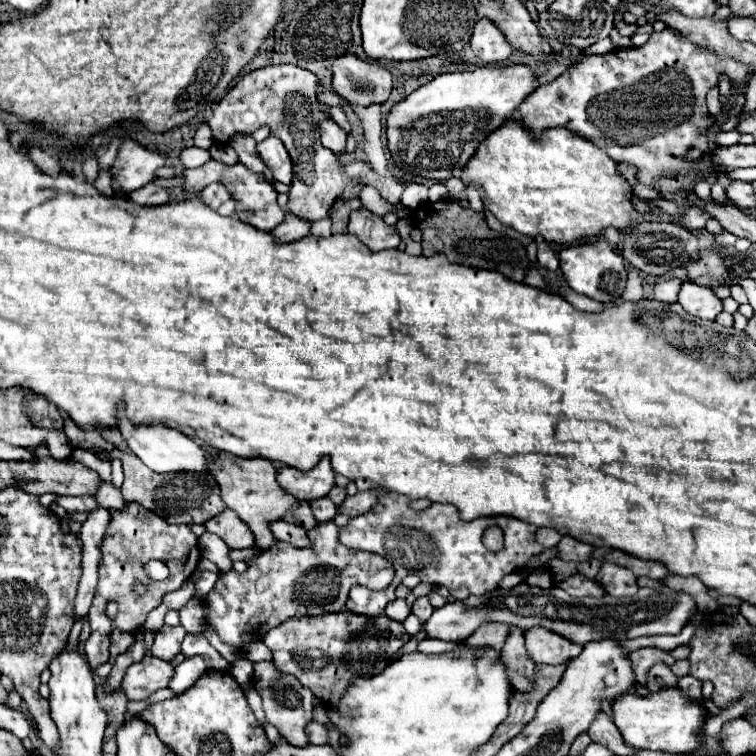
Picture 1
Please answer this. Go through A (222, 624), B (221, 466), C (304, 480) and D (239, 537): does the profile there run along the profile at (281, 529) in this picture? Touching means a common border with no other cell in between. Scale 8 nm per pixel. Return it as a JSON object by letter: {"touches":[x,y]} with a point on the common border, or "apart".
{"A":{"touches":[295,545]},"B":{"touches":[270,528]},"C":"apart","D":"apart"}

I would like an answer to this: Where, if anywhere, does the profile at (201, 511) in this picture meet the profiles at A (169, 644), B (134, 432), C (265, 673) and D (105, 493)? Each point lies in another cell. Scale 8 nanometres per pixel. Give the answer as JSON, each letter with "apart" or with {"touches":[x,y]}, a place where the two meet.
{"A":"apart","B":{"touches":[166,472]},"C":"apart","D":{"touches":[121,495]}}

